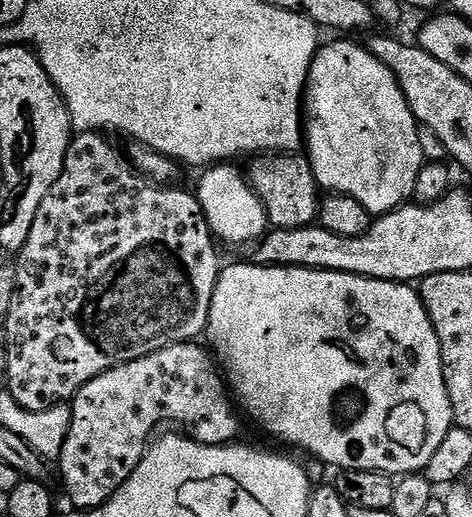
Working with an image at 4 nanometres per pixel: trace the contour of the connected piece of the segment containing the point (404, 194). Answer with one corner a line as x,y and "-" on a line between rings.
355,39
339,40
343,41
331,41
328,45
326,42
316,51
311,70
307,76
305,90
305,156
311,162
313,175
317,179
320,190
326,191
328,194
340,193
349,199
357,199
357,203
361,203
361,207
365,207
365,211
372,215
392,213
394,209
399,209
401,206
408,204
415,196
417,175
422,171
425,164
423,141
419,138
421,126
416,121
405,95
393,75
393,71
389,67
385,67
385,63
381,63
381,59
377,59
371,54
371,50
366,44
358,45

